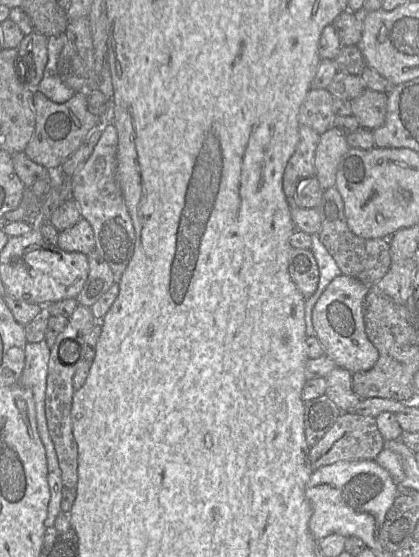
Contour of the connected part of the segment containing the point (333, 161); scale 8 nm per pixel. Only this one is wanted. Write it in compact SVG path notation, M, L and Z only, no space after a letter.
M331 127L320 135L315 151L315 175L326 190L336 185L336 173L343 155L350 149L346 135Z

